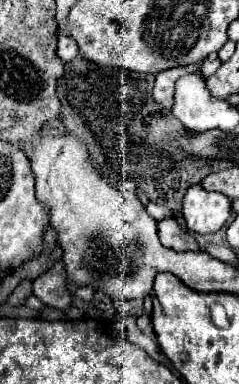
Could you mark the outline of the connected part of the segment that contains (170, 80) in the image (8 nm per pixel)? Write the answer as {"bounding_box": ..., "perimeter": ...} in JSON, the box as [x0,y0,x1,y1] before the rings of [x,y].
{"bounding_box":[154,65,198,109],"perimeter":[[[198,65],[174,67],[174,69],[160,71],[156,75],[156,81],[154,81],[154,101],[160,103],[162,107],[170,109],[172,107],[172,95],[174,95],[174,83],[176,83],[176,79],[182,77],[182,75],[194,73],[194,71],[198,71]]]}

